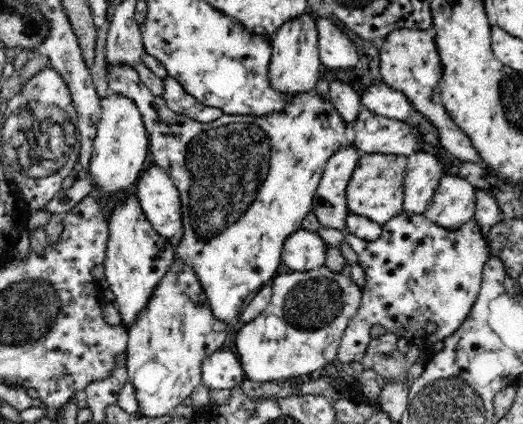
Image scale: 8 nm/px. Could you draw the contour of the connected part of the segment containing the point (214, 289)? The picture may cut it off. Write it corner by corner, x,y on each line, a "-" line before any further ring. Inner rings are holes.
115,66
115,68
109,68
107,71
107,83
109,88
117,95
123,95
137,107
145,129
147,129
150,135
150,152
153,154
154,164
164,169
169,176
173,179
181,200
180,209
182,216
182,233
179,244
175,244
175,252
173,252
173,261
175,263
185,263
189,265
195,275
199,285
205,291
207,295
207,305
211,309
211,315
217,319
217,321
223,321
225,324
235,322
240,318
240,308
244,308
245,300
249,299
251,294
259,292
265,285
271,283
274,277
277,275
277,270
282,263
282,250
285,241
288,236
291,236
294,232
301,230
301,222
303,218
311,212
313,208
313,197
315,191
319,186
323,167
325,163
335,152
341,148
349,147
349,142
345,137
345,130
347,130
347,123
343,120
343,117
337,113
337,109
321,97
321,95
313,92
297,92
294,101
290,102
280,113
272,112
265,116
247,116
247,115
228,115
223,113
217,120
213,122
201,123
197,122
184,114
179,114
174,110
171,110
163,97
155,96
147,85
139,79
138,73
129,66

